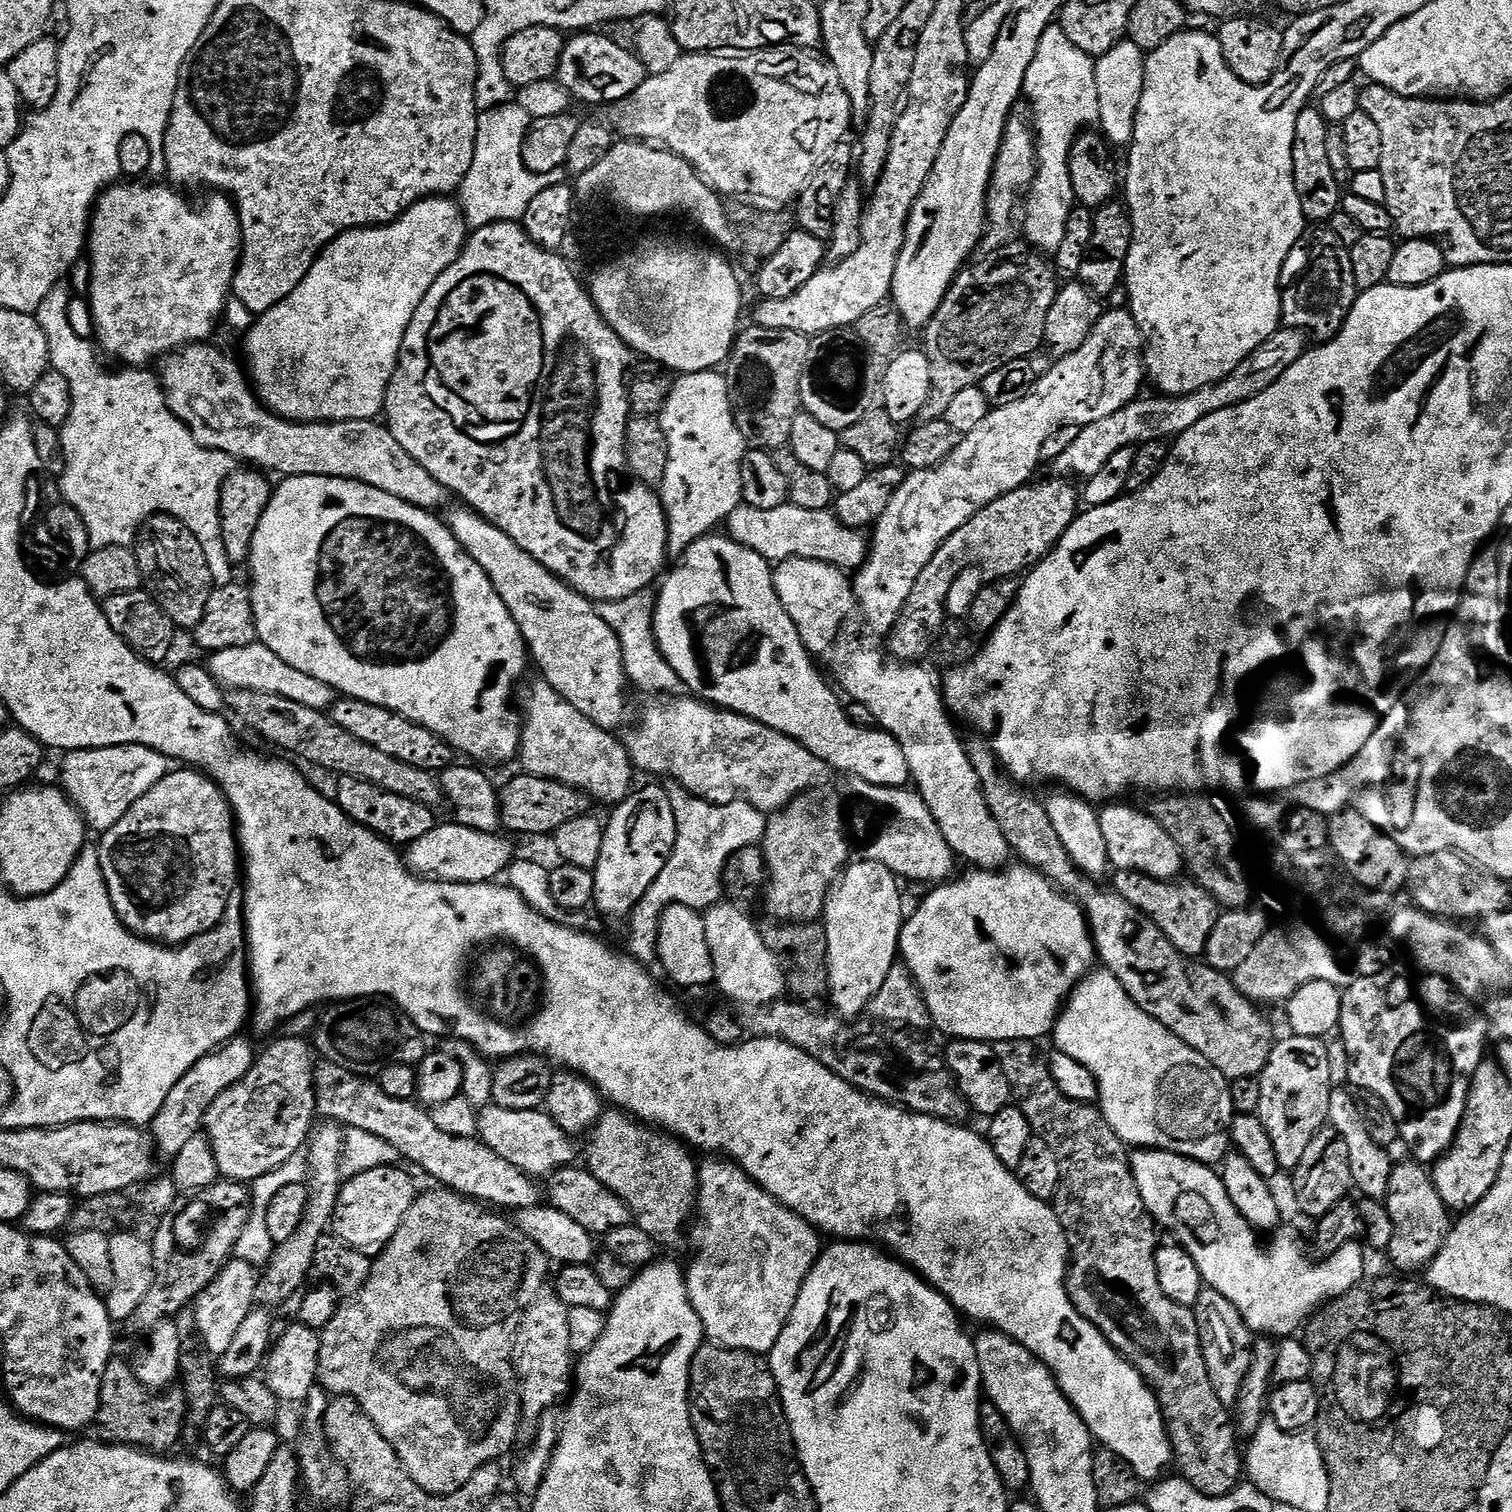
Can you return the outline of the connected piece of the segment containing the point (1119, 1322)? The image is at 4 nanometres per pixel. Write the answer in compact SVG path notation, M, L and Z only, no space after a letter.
M997 1040L994 1047L996 1049L996 1060L1002 1066L1002 1074L1006 1074L1006 1082L1012 1091L1012 1100L1015 1107L1020 1108L1022 1114L1026 1114L1026 1122L1030 1122L1033 1137L1046 1142L1046 1146L1050 1146L1050 1151L1053 1152L1054 1158L1058 1158L1060 1189L1056 1192L1054 1211L1065 1232L1068 1233L1070 1267L1066 1283L1070 1302L1078 1310L1078 1314L1082 1314L1082 1318L1090 1321L1106 1338L1106 1342L1110 1342L1110 1346L1114 1350L1118 1350L1118 1354L1125 1356L1138 1369L1144 1381L1148 1383L1148 1387L1155 1392L1156 1401L1160 1404L1160 1411L1164 1413L1164 1422L1168 1429L1168 1440L1172 1443L1172 1458L1175 1467L1180 1467L1179 1475L1183 1479L1188 1480L1190 1486L1194 1486L1199 1492L1207 1496L1225 1496L1226 1494L1230 1494L1242 1480L1242 1448L1236 1445L1236 1440L1238 1441L1238 1429L1234 1423L1234 1416L1230 1408L1219 1401L1218 1394L1215 1393L1214 1387L1211 1386L1211 1374L1206 1366L1206 1359L1202 1354L1195 1311L1192 1308L1174 1303L1170 1298L1166 1298L1166 1294L1162 1294L1162 1286L1158 1286L1158 1274L1156 1273L1156 1246L1158 1243L1156 1232L1158 1233L1158 1225L1153 1220L1152 1215L1149 1214L1148 1207L1142 1202L1140 1191L1132 1177L1130 1156L1126 1151L1126 1145L1118 1138L1118 1134L1114 1134L1114 1130L1106 1122L1106 1118L1101 1114L1099 1107L1092 1104L1074 1102L1062 1095L1050 1074L1045 1053L1043 1051L1040 1053L1033 1041Z

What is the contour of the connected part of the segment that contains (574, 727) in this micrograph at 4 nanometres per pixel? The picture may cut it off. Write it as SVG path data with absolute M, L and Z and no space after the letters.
M535 678L528 684L524 692L524 708L522 707L522 731L520 733L519 763L524 763L523 771L530 776L541 776L562 782L571 788L579 788L593 801L601 800L607 806L615 806L625 800L633 791L632 772L634 765L632 757L623 739L615 740L609 729L590 722L570 702L566 702L548 685L543 678Z

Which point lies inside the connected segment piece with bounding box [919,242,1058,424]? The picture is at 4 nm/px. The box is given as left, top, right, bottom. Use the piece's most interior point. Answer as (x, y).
(994, 312)

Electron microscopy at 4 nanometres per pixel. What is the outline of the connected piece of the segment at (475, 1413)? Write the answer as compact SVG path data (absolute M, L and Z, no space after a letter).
M449 1190L438 1191L440 1192L421 1191L417 1195L410 1210L406 1210L406 1218L402 1218L402 1226L398 1226L394 1238L372 1260L372 1273L368 1275L364 1288L347 1302L341 1303L332 1321L320 1332L318 1384L332 1396L354 1398L358 1406L362 1406L370 1422L378 1426L382 1438L386 1438L390 1446L394 1446L406 1474L410 1474L410 1478L414 1478L414 1482L422 1486L422 1490L446 1496L461 1490L474 1475L474 1470L503 1461L503 1456L518 1442L522 1421L520 1386L512 1361L516 1331L520 1329L525 1310L545 1291L544 1279L548 1276L550 1259L509 1217L507 1220L506 1217L499 1216L504 1214L496 1210L483 1212L484 1208L467 1196L460 1196Z

